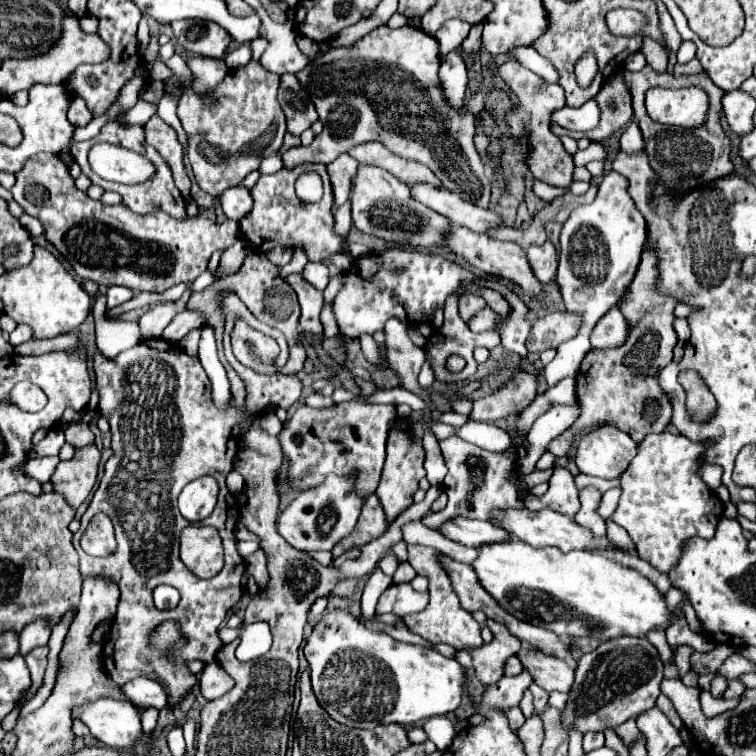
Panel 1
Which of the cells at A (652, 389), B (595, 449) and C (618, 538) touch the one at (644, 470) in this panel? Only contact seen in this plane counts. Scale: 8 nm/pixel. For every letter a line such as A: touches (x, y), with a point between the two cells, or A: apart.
A: touches (652, 433)
B: touches (631, 460)
C: touches (626, 531)

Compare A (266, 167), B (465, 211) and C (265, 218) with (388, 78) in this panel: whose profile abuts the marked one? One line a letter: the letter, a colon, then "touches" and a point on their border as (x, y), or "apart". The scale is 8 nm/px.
A: touches (281, 160)
B: touches (463, 198)
C: touches (304, 164)

